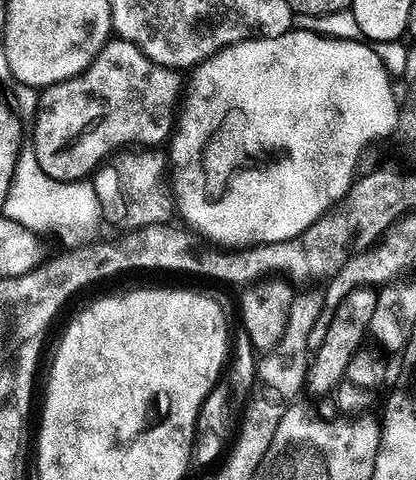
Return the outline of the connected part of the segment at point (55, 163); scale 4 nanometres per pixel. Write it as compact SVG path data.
M111 38L102 46L98 56L76 77L41 88L38 110L32 116L32 150L36 153L36 161L40 161L40 169L44 169L48 177L70 183L73 179L86 179L89 171L96 170L98 162L106 154L109 156L123 145L165 144L172 134L176 106L184 89L183 76L178 75L181 74L175 68L151 61L139 47L132 45L127 39Z

